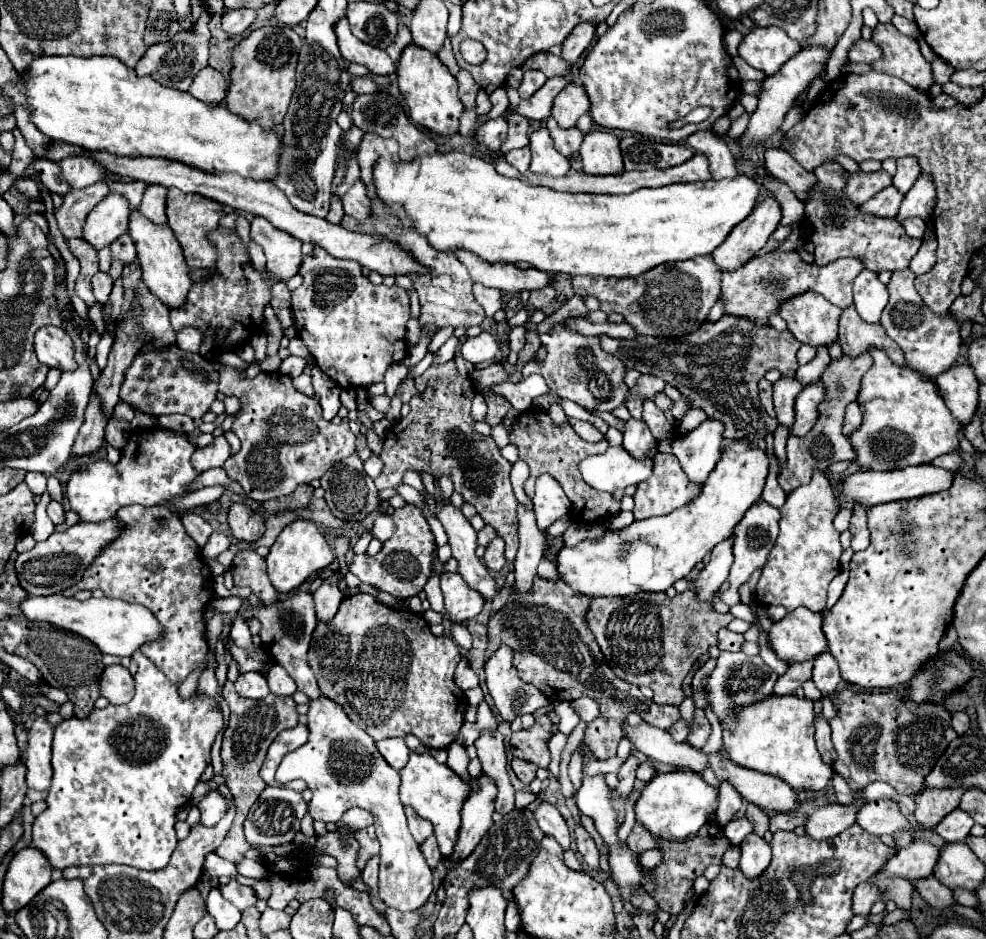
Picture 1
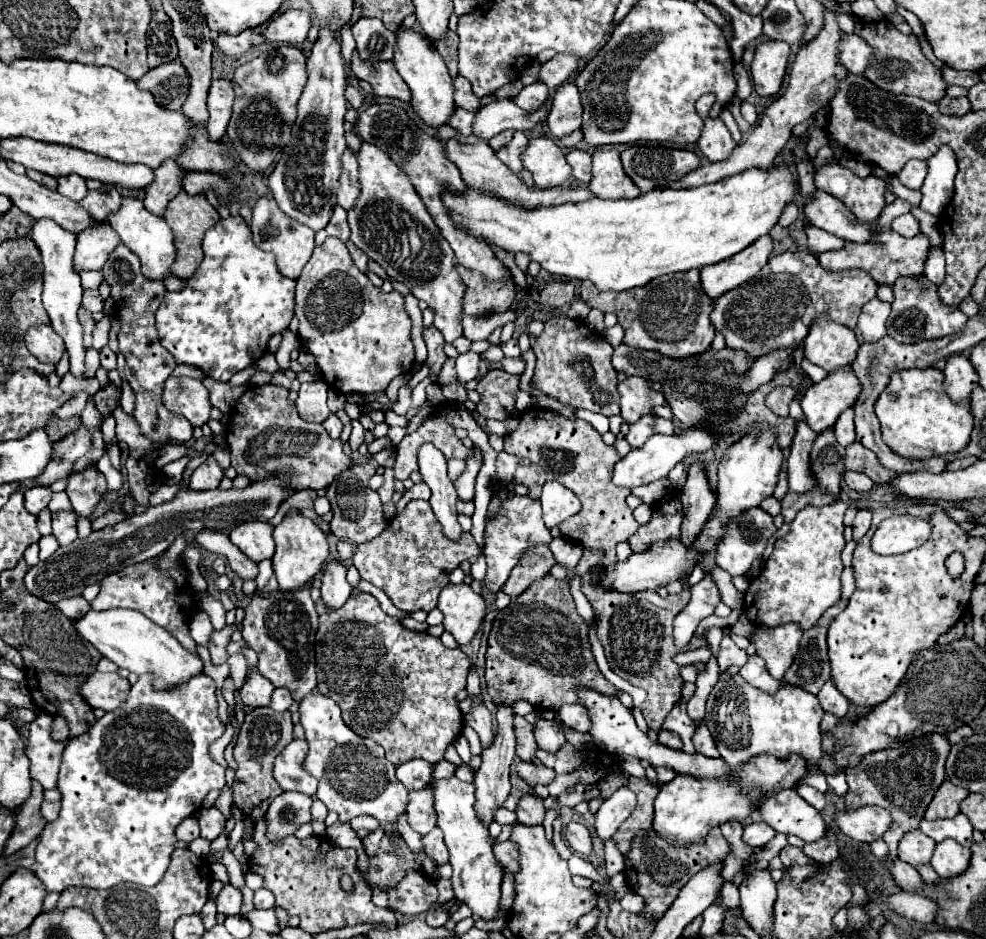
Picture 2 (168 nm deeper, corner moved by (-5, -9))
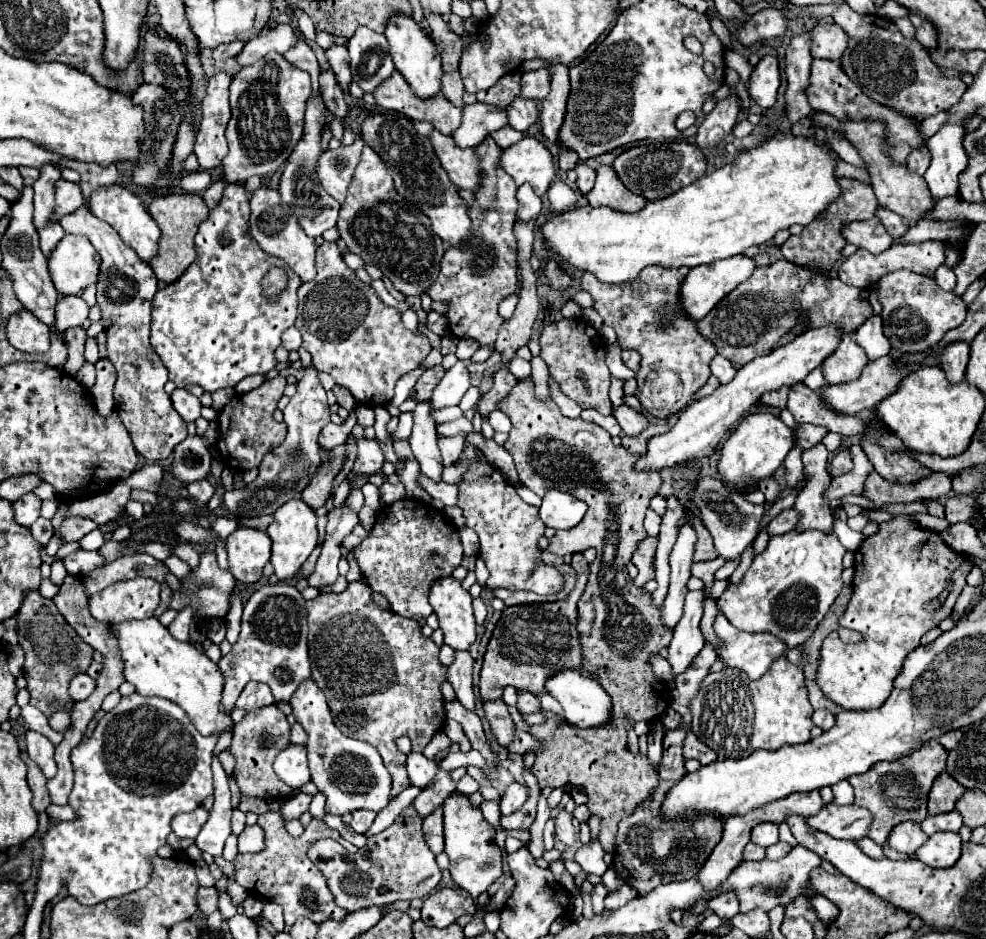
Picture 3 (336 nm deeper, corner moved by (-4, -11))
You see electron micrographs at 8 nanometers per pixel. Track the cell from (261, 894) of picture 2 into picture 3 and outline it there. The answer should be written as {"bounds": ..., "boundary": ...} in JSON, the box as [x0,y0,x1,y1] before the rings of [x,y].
{"bounds":[242,896,264,918],"boundary":[[[248,896],[242,906],[244,906],[244,916],[248,916],[248,918],[258,918],[258,916],[262,914],[264,900],[262,900],[262,898],[256,898],[256,896]]]}

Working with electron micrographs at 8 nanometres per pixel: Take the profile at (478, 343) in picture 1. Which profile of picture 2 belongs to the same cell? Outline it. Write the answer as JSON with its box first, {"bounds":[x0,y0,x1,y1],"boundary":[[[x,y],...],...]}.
{"bounds":[455,352,481,382],"boundary":[[[465,352],[455,360],[455,368],[457,368],[457,380],[469,382],[479,374],[479,362],[481,362],[481,354],[477,352]]]}

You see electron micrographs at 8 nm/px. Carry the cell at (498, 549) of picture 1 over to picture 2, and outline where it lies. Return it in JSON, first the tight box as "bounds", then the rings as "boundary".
{"bounds":[485,496,551,592],"boundary":[[[513,496],[503,504],[503,510],[485,526],[485,558],[487,558],[487,576],[485,576],[485,586],[491,592],[499,592],[503,584],[507,582],[509,572],[517,564],[517,558],[533,544],[549,544],[551,534],[543,524],[541,518],[541,504],[539,500],[533,500],[529,496]]]}

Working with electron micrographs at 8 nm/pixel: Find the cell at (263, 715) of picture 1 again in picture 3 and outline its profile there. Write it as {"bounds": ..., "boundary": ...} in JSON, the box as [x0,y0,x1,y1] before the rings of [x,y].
{"bounds":[230,704,292,802],"boundary":[[[276,704],[268,708],[260,708],[254,712],[248,712],[236,726],[234,726],[234,736],[232,736],[232,746],[230,754],[236,760],[234,766],[234,776],[238,782],[238,788],[246,796],[256,796],[268,802],[277,800],[276,798],[286,798],[292,788],[286,786],[272,770],[272,762],[278,752],[282,752],[290,744],[290,724],[282,710],[278,710]]]}

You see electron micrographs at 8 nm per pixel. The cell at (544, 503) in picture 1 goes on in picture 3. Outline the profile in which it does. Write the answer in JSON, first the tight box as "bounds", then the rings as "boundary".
{"bounds":[540,490,586,530],"boundary":[[[548,490],[540,506],[540,518],[554,530],[574,528],[586,514],[586,504],[568,492]]]}

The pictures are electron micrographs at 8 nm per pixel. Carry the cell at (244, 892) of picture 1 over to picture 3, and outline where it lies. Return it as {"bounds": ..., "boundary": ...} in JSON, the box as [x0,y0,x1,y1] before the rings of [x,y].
{"bounds":[196,888,218,916],"boundary":[[[200,888],[196,896],[196,906],[202,914],[210,916],[218,910],[218,892],[214,888]]]}

